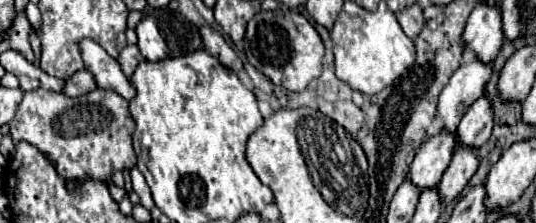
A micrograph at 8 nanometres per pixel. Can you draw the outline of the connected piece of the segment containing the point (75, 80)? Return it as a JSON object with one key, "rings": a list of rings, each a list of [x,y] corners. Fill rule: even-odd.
{"rings":[[[81,69],[79,73],[73,73],[71,77],[63,79],[63,93],[67,97],[79,97],[83,93],[89,93],[93,91],[97,85],[95,85],[95,79],[91,73],[87,73],[85,69]]]}

